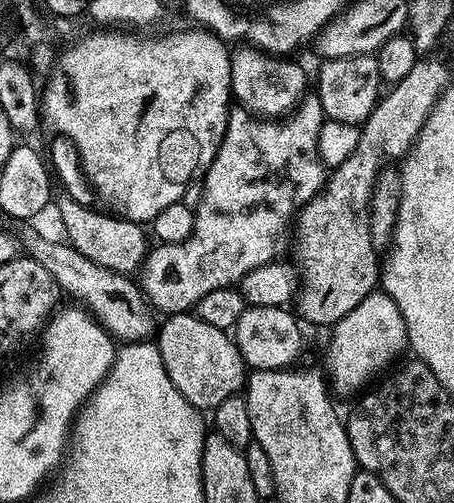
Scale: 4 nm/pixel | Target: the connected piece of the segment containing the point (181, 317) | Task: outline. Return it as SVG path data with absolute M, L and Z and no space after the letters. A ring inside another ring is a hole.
M194 312L172 313L167 321L158 326L157 348L165 363L173 387L185 395L194 409L213 411L230 397L236 396L244 388L249 376L248 366L244 365L232 334L225 329L209 327Z

